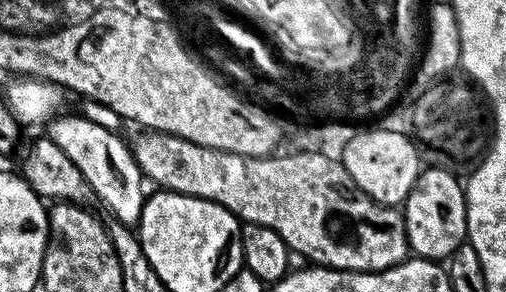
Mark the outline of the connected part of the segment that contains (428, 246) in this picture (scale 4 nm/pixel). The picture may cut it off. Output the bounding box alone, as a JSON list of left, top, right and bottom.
[402,167,467,262]

